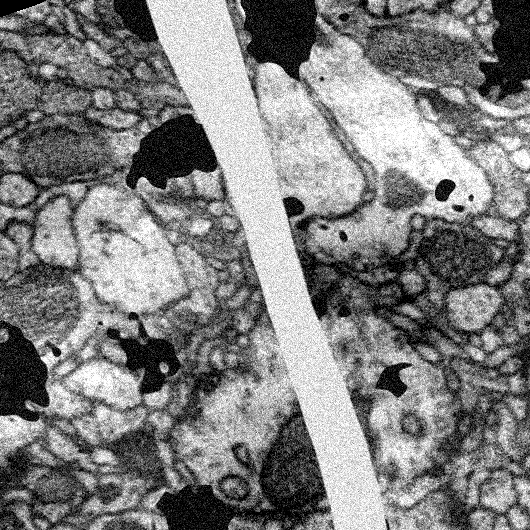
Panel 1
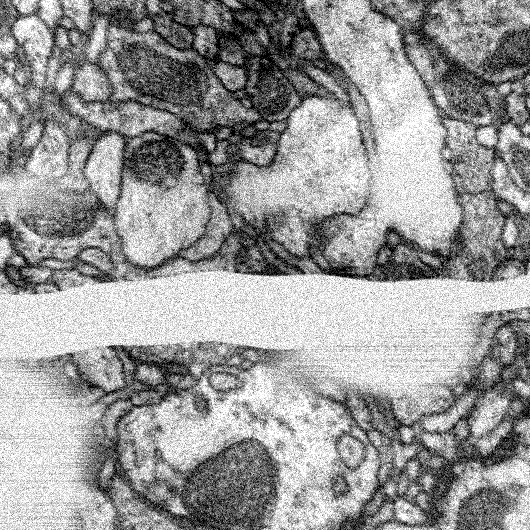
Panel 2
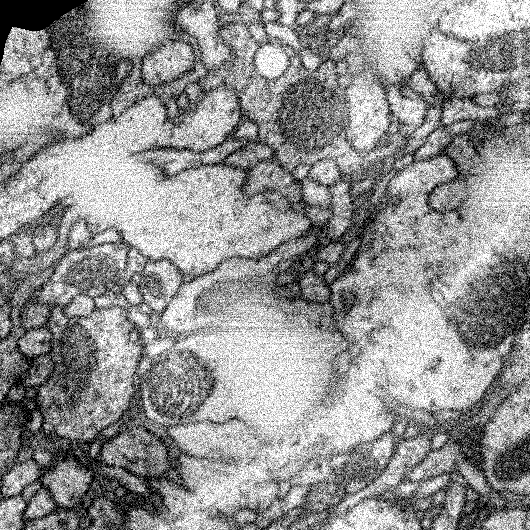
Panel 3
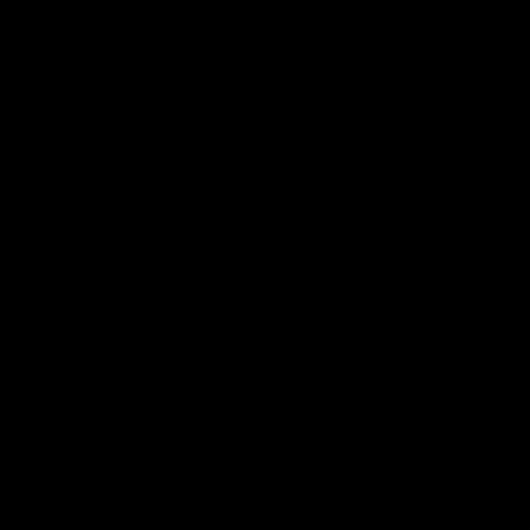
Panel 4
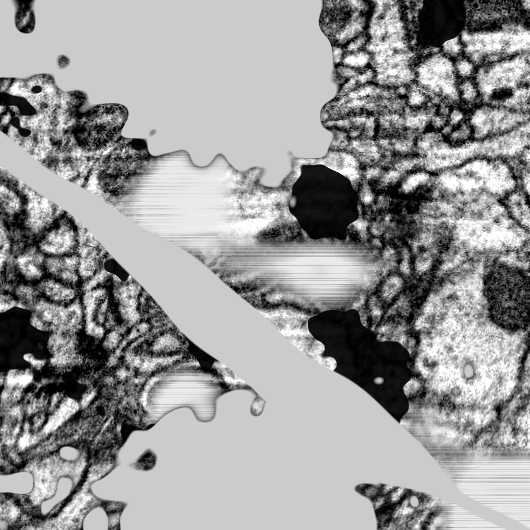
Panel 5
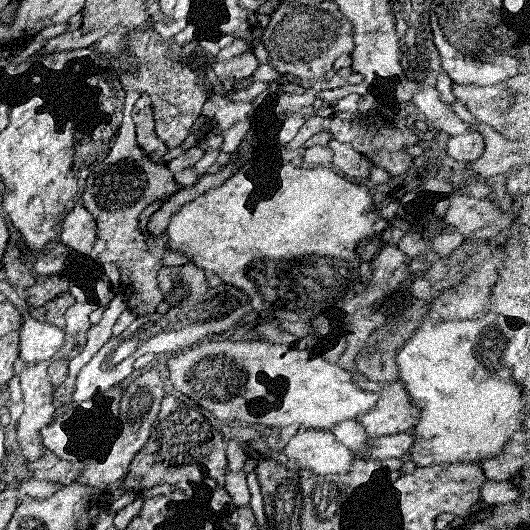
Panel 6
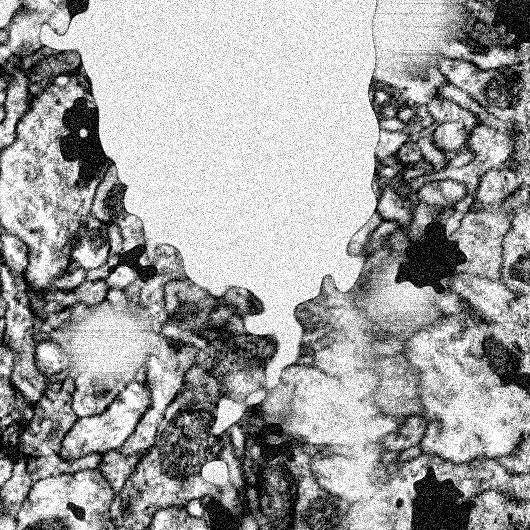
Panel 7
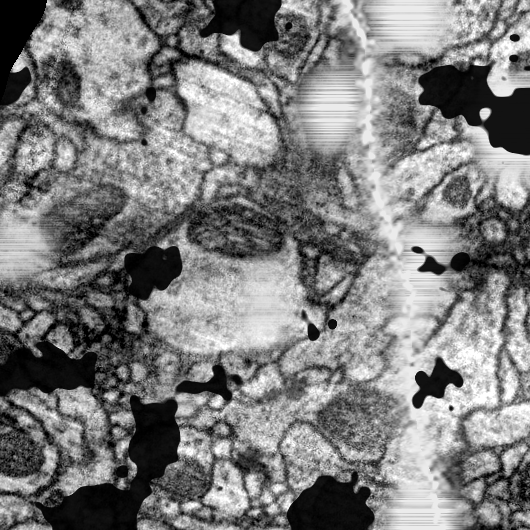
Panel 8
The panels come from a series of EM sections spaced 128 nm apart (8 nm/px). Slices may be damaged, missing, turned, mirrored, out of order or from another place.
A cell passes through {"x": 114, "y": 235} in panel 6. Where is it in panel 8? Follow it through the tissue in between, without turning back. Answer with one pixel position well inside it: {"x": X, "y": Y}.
{"x": 351, "y": 341}

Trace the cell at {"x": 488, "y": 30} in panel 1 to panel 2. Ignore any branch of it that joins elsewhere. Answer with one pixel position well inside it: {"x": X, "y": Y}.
{"x": 515, "y": 110}

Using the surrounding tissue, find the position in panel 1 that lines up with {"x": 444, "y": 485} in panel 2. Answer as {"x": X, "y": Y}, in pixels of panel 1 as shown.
{"x": 529, "y": 368}

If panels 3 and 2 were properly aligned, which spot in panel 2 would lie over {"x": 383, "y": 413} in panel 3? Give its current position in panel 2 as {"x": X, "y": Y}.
{"x": 109, "y": 402}

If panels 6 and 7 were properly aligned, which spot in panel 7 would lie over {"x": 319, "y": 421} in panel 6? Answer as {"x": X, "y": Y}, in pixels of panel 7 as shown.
{"x": 323, "y": 433}

